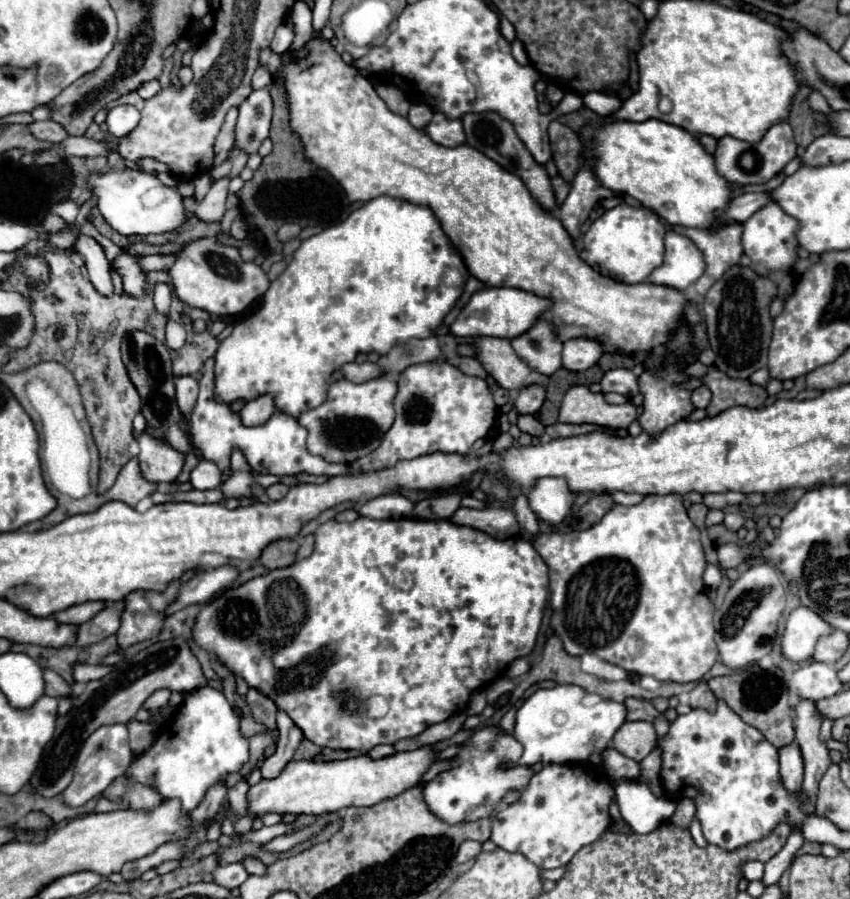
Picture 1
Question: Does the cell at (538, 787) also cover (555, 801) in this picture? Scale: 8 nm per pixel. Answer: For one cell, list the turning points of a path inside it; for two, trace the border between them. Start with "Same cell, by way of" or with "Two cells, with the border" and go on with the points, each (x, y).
Same cell, by way of (549, 792)

